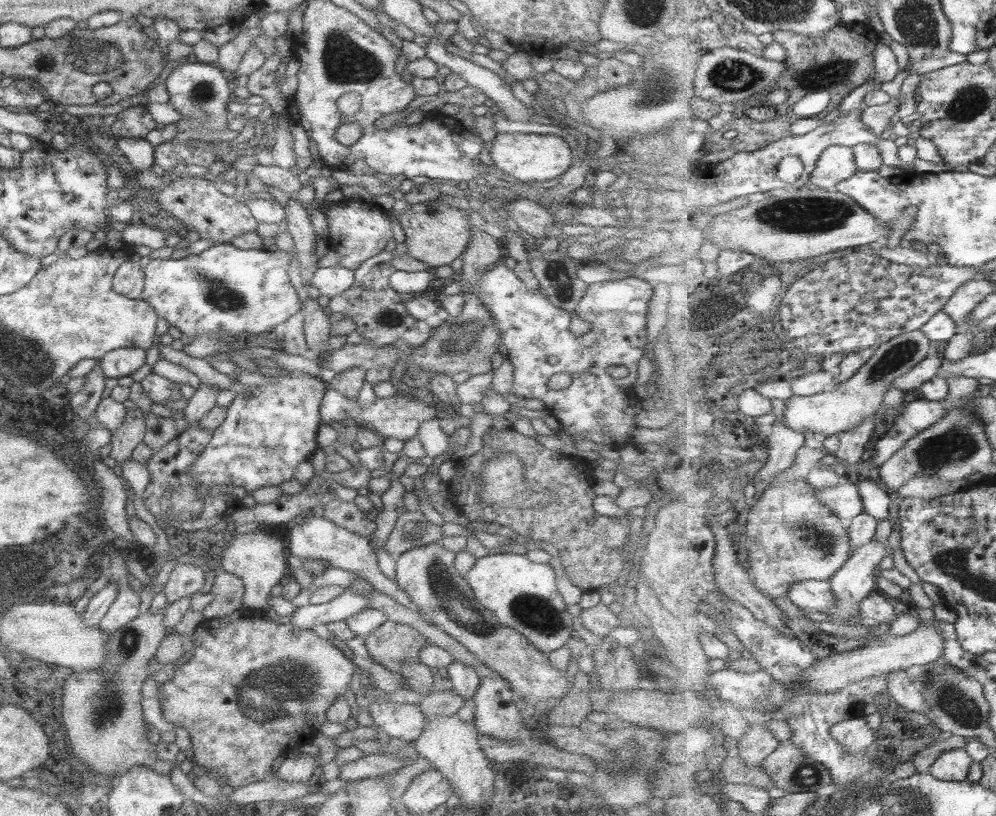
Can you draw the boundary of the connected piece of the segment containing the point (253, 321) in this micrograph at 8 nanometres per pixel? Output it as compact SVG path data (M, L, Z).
M230 243L211 245L199 254L182 259L153 257L142 267L144 283L139 299L144 300L163 318L169 326L177 328L181 335L190 340L202 334L219 334L237 337L238 334L265 334L285 322L300 309L300 300L287 277L287 266L291 254L280 248L275 251L264 249L238 249Z

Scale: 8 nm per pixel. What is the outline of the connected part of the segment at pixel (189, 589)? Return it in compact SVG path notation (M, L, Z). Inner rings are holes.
M176 564L171 569L169 577L162 587L162 592L168 604L195 594L205 580L203 573L202 567L191 564Z

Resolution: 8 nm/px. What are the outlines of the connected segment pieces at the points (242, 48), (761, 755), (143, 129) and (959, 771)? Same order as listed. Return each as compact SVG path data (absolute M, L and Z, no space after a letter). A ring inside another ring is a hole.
M240 28L239 33L226 44L219 46L213 65L218 69L233 73L247 49L254 45L253 39L260 35L259 28Z
M753 716L750 731L741 744L738 744L739 758L745 760L749 766L762 766L763 761L781 744L766 727L761 716Z
M140 104L117 112L108 127L111 141L120 138L143 139L147 132L155 129L155 123L147 109Z
M965 747L941 750L930 773L939 780L967 781L973 763L973 757L965 750Z

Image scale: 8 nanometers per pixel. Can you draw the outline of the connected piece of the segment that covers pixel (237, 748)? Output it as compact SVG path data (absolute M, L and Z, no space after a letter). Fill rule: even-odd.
M238 611L221 618L203 619L194 630L191 636L192 648L191 657L183 663L173 676L163 683L158 684L159 704L162 717L173 726L180 726L190 736L190 744L193 748L191 760L197 766L203 768L204 774L216 780L223 778L223 782L232 789L240 786L263 780L268 776L271 762L280 754L293 753L303 744L310 744L318 733L319 726L326 720L326 708L336 699L343 695L349 684L349 679L354 674L354 665L341 651L331 645L327 639L317 637L311 629L295 628L291 623L280 624L265 617L240 616Z

